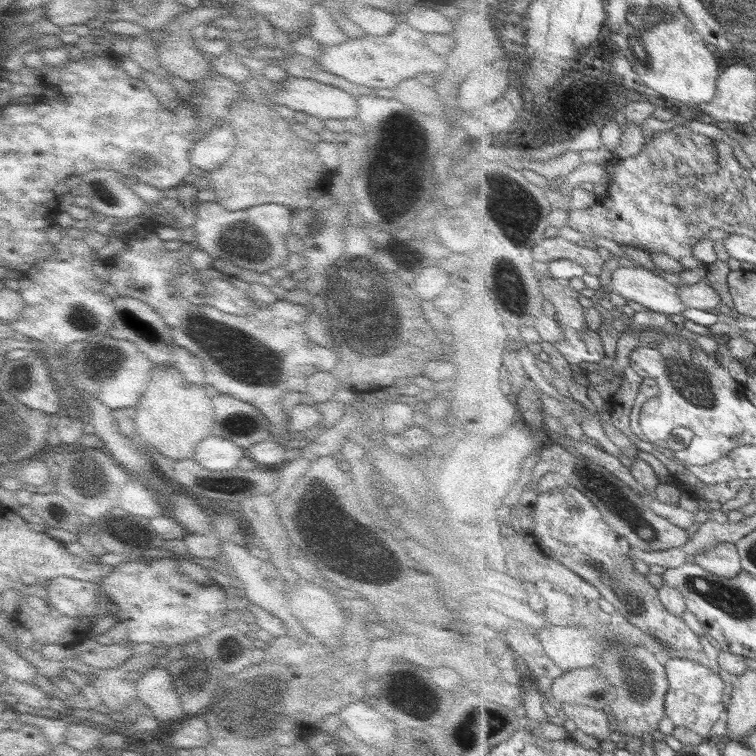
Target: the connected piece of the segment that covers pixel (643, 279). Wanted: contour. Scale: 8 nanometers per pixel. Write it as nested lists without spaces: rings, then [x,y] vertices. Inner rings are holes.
[[[629,266],[629,267],[619,267],[612,274],[612,282],[610,287],[614,292],[622,295],[627,300],[633,300],[646,306],[650,310],[672,315],[672,314],[684,314],[686,312],[687,306],[682,297],[680,297],[680,285],[673,284],[670,280],[650,271],[649,269],[642,266]]]

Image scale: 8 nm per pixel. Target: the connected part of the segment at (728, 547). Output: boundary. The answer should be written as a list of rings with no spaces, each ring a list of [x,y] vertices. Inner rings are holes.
[[[730,542],[698,554],[695,562],[717,577],[734,578],[744,571],[739,546]]]

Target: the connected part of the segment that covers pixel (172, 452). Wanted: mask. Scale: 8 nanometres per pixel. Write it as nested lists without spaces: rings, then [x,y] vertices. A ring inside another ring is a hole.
[[[176,364],[152,366],[151,382],[136,406],[138,414],[134,420],[138,428],[138,440],[150,444],[165,458],[184,461],[195,456],[196,450],[208,436],[213,435],[215,409],[213,396],[206,394],[200,384],[188,382]]]

